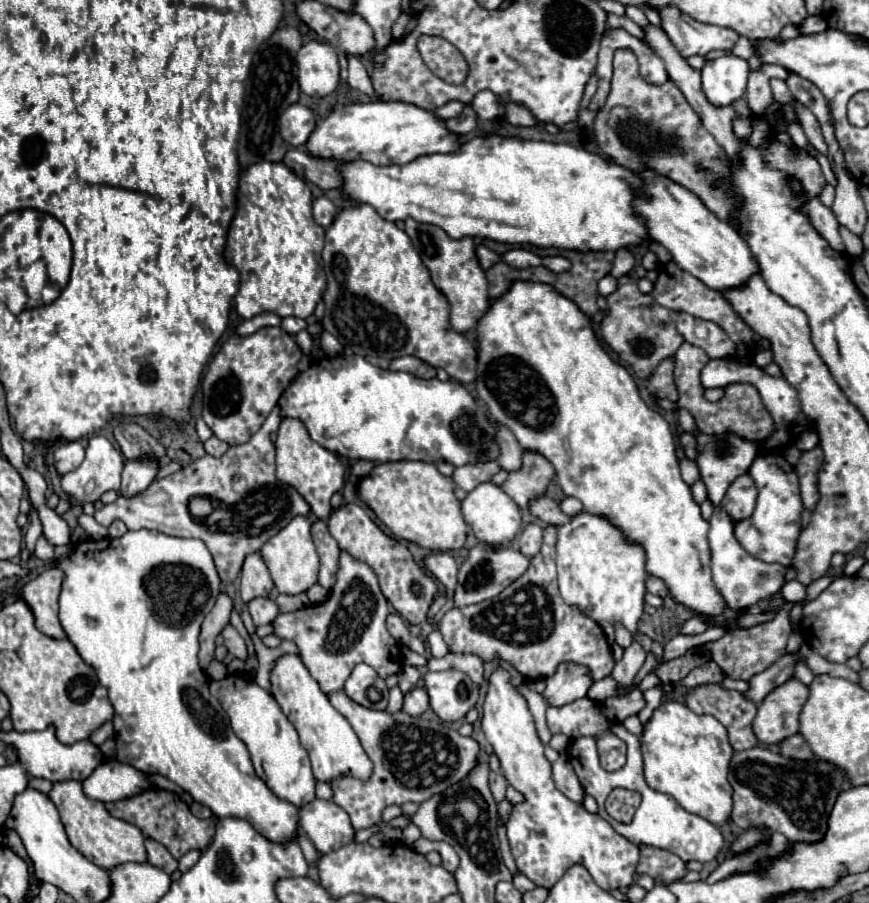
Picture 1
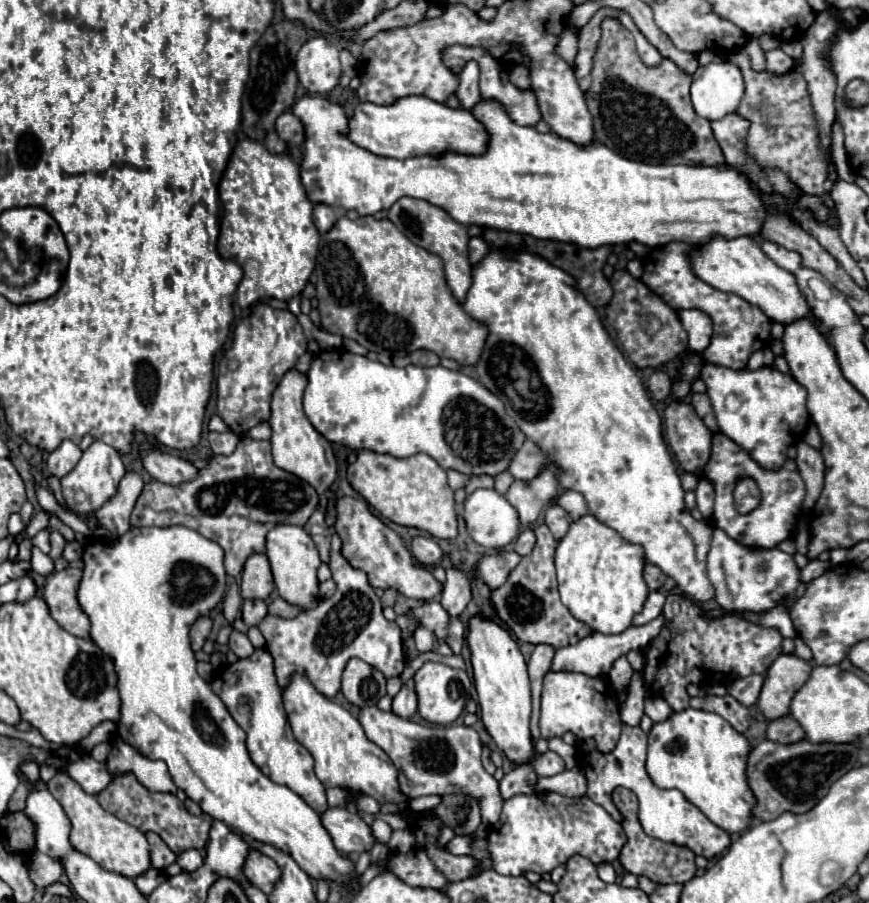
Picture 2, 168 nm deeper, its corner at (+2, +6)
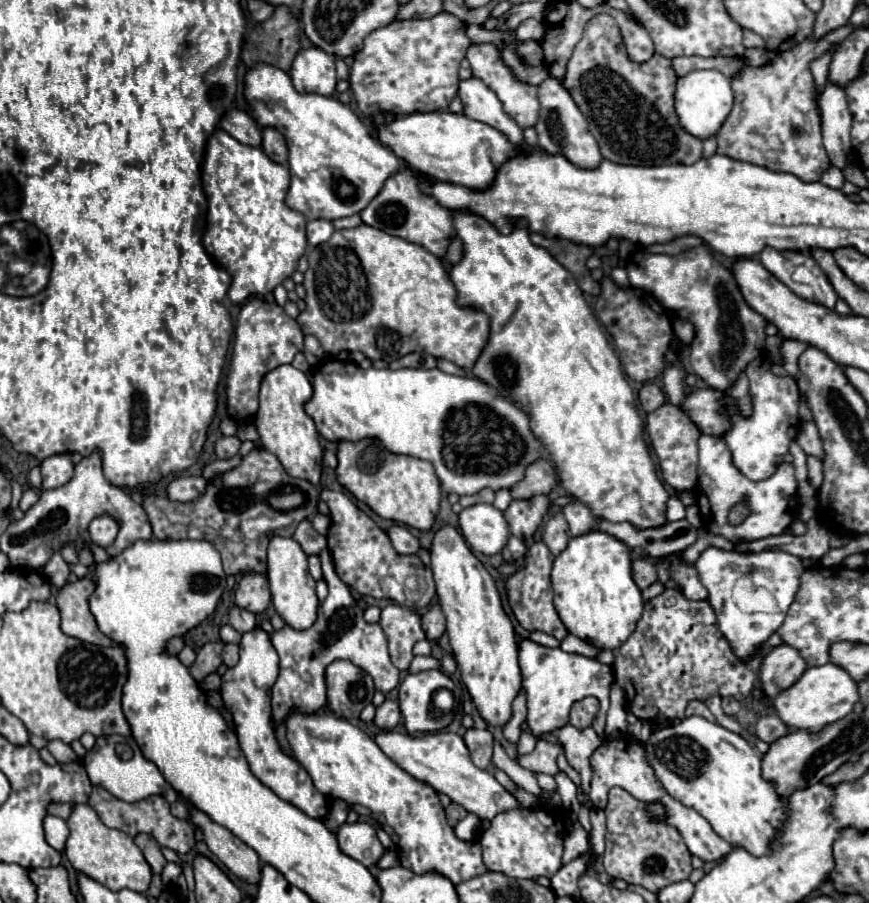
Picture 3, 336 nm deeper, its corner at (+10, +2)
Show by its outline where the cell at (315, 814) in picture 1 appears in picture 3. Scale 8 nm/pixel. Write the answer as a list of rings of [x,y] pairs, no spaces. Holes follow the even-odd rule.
[[[344,823],[336,831],[340,851],[360,861],[368,869],[384,855],[384,849],[376,837],[376,829],[368,823]]]

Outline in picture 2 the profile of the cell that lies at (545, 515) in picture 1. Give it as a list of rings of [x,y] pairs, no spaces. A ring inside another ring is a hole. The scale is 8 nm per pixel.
[[[552,505],[548,511],[546,511],[546,525],[548,529],[552,531],[554,539],[562,539],[566,533],[568,533],[568,527],[572,523],[572,517],[560,507],[560,505]]]

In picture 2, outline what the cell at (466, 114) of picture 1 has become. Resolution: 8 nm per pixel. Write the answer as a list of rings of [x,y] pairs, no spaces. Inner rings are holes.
[[[468,61],[464,65],[464,69],[460,71],[460,85],[456,91],[456,97],[460,99],[460,107],[462,109],[472,109],[478,99],[480,99],[480,89],[478,89],[478,63],[476,61]]]

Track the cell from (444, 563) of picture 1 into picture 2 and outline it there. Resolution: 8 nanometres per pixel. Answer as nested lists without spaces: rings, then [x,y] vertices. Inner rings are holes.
[[[422,535],[414,537],[410,547],[414,549],[412,555],[416,557],[416,561],[426,565],[426,567],[436,565],[440,561],[440,557],[442,557],[442,549],[438,547],[438,543],[432,537],[422,537]]]

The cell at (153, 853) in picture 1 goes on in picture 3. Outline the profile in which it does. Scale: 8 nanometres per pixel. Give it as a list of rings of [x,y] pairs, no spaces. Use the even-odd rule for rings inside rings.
[[[142,833],[142,835],[138,835],[134,841],[136,841],[136,845],[140,847],[142,855],[146,857],[148,865],[152,867],[152,873],[162,873],[162,869],[164,869],[164,865],[166,865],[166,859],[164,859],[164,855],[162,855],[162,851],[160,851],[160,845],[154,841],[154,837]]]

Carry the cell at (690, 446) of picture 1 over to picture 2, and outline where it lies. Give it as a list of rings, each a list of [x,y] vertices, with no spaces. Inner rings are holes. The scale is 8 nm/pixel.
[[[670,401],[664,409],[664,435],[666,441],[686,473],[702,477],[702,469],[710,459],[712,433],[694,413],[686,401]]]

